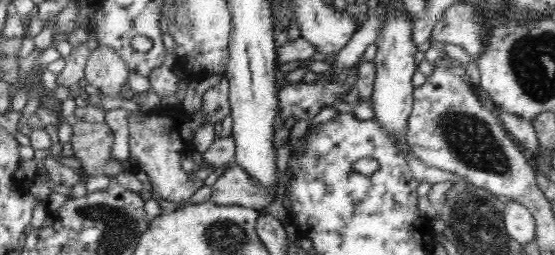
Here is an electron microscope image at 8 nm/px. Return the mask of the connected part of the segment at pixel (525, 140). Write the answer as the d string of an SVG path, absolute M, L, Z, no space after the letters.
M479 84L472 86L472 92L474 92L482 101L483 104L493 113L495 113L504 128L509 132L509 135L514 139L521 142L521 144L535 154L539 153L539 142L536 130L532 125L532 121L523 119L517 115L507 113L503 109L499 108L499 105L495 105L493 101L489 98L487 91L483 90Z

